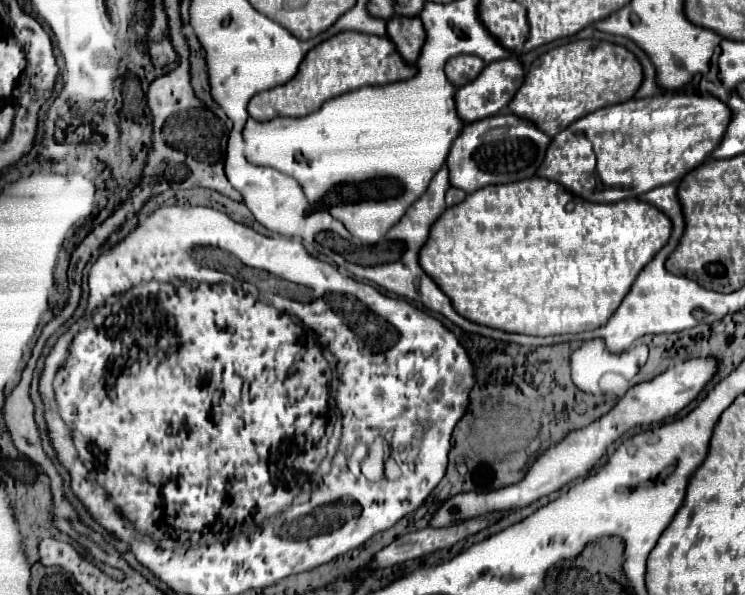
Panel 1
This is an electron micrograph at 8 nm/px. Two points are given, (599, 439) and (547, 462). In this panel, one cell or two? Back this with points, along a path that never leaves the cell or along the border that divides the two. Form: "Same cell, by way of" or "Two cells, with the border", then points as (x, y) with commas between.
Same cell, by way of (600, 443)

